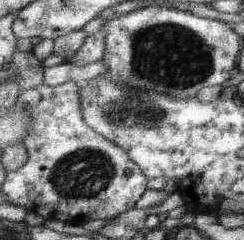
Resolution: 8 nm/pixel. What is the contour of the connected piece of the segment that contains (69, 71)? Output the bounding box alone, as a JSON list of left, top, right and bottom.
[44,60,105,87]

